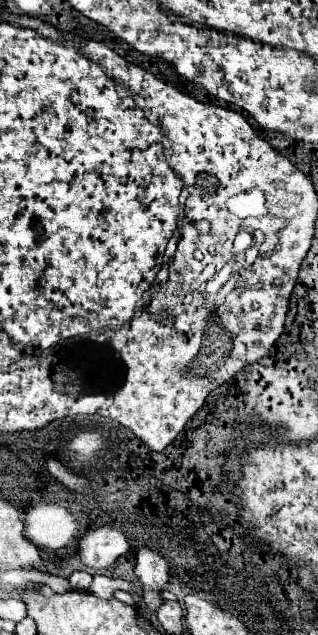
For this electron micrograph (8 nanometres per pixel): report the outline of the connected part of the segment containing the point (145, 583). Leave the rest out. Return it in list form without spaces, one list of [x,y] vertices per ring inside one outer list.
[[[142,547],[136,553],[134,573],[142,583],[142,599],[150,611],[156,611],[158,603],[162,603],[158,591],[168,581],[168,571],[170,571],[170,561],[158,549]]]

